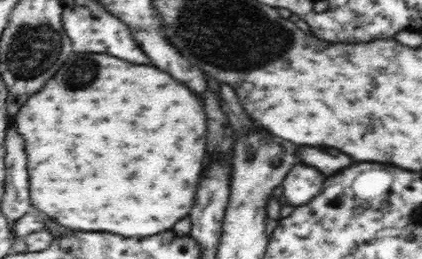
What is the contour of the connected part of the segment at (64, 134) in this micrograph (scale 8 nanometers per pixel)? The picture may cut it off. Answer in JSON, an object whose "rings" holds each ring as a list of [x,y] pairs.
{"rings":[[[74,53],[69,57],[68,63],[60,69],[60,73],[56,73],[46,83],[46,87],[42,91],[32,95],[22,105],[22,109],[16,115],[16,129],[24,137],[24,149],[26,149],[26,157],[28,157],[28,175],[30,175],[30,203],[38,211],[50,215],[50,219],[54,219],[56,223],[60,223],[60,225],[64,225],[72,231],[74,229],[76,229],[76,232],[108,231],[108,233],[118,233],[118,235],[124,235],[124,237],[156,235],[160,231],[172,229],[174,223],[178,223],[178,219],[182,219],[190,213],[190,207],[194,203],[194,193],[196,193],[196,187],[198,187],[198,179],[200,179],[200,173],[202,173],[202,163],[204,163],[204,157],[206,157],[206,115],[204,115],[204,109],[202,109],[202,101],[182,85],[182,119],[176,121],[174,117],[166,117],[166,115],[160,117],[158,115],[160,111],[154,109],[152,103],[146,105],[144,99],[138,95],[138,93],[144,93],[144,89],[138,89],[138,85],[146,87],[148,91],[154,89],[154,83],[144,85],[144,79],[150,81],[150,75],[168,75],[168,73],[164,73],[164,71],[152,67],[152,65],[132,65],[128,61],[122,61],[122,59],[110,57],[110,55]]]}

